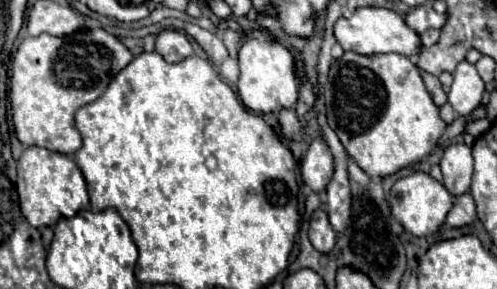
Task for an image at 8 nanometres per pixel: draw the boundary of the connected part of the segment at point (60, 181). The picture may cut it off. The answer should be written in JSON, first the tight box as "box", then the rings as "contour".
{"box":[16,147,88,227],"contour":[[[26,147],[17,161],[16,191],[20,211],[32,227],[54,227],[60,217],[74,217],[88,207],[86,181],[72,157],[42,147]]]}

